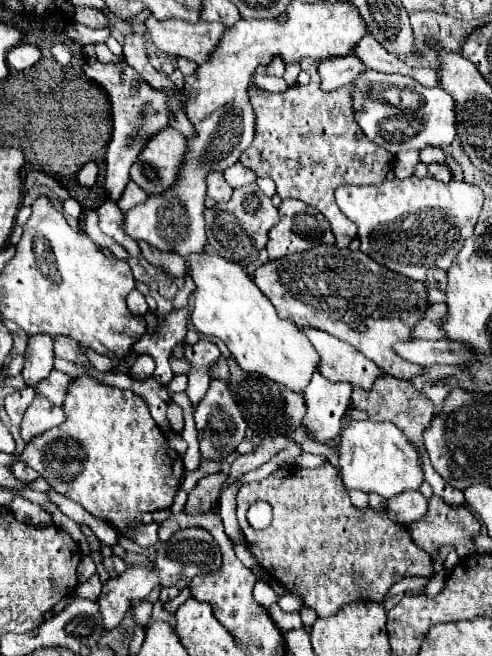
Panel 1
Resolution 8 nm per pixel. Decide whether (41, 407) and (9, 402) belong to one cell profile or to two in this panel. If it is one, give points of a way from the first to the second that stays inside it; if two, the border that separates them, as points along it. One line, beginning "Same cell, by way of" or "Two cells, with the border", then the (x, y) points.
Two cells, with the border (20, 428), (22, 417), (24, 416), (26, 409), (30, 406), (30, 403), (36, 398), (37, 394)

